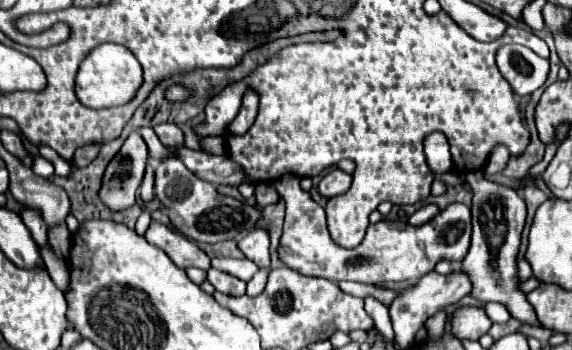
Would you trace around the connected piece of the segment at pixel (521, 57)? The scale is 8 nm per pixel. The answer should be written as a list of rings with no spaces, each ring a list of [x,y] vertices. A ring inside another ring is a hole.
[[[506,44],[496,54],[496,64],[502,76],[510,82],[518,96],[530,96],[548,76],[548,60],[520,44]]]

